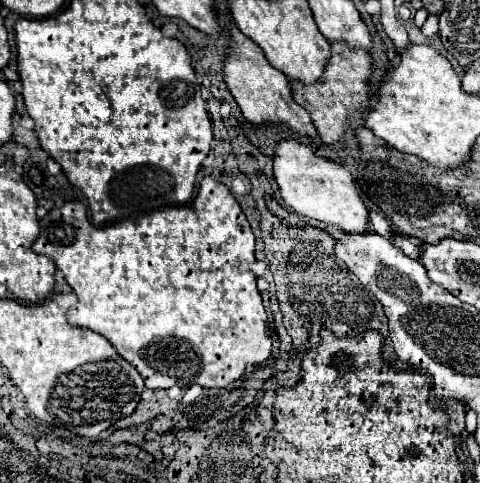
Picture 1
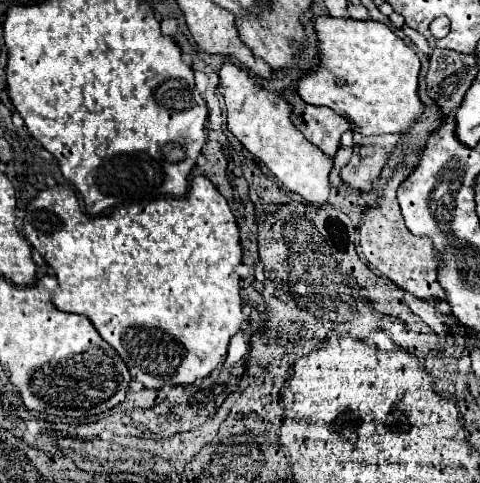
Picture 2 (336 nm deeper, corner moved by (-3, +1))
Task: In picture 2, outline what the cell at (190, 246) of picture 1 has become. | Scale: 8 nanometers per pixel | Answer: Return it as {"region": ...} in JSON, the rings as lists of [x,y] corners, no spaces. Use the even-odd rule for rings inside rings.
{"region":[[[198,175],[190,181],[190,189],[184,197],[160,197],[160,199],[154,199],[152,203],[144,203],[144,205],[118,207],[118,209],[112,209],[110,213],[98,215],[98,217],[88,217],[86,213],[80,211],[80,203],[78,203],[70,185],[56,185],[56,187],[40,191],[28,203],[26,217],[24,217],[24,223],[22,223],[22,231],[24,231],[24,237],[32,243],[32,247],[44,257],[44,261],[56,273],[58,289],[52,297],[52,303],[60,311],[80,313],[80,315],[88,317],[92,321],[92,325],[96,327],[96,331],[100,333],[100,337],[108,345],[112,345],[116,349],[116,353],[122,357],[122,361],[126,363],[126,367],[130,371],[130,377],[134,381],[140,381],[148,389],[162,389],[164,385],[190,385],[196,379],[202,379],[202,377],[210,375],[210,371],[214,371],[218,365],[224,363],[228,341],[240,331],[242,323],[246,321],[246,317],[242,313],[240,277],[234,271],[240,265],[240,259],[242,259],[240,233],[238,233],[238,227],[236,227],[236,219],[234,219],[234,215],[232,215],[232,211],[226,203],[226,199],[202,175]]]}

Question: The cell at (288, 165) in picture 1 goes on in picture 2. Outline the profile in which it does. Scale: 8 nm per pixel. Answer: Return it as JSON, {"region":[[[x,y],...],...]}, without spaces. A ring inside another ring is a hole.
{"region":[[[232,61],[222,63],[218,71],[220,83],[224,87],[226,101],[226,119],[228,131],[282,181],[282,185],[300,195],[308,203],[324,205],[330,193],[328,175],[332,171],[332,159],[316,149],[292,123],[290,105],[278,93],[272,93],[260,87],[246,71],[236,67]]]}

